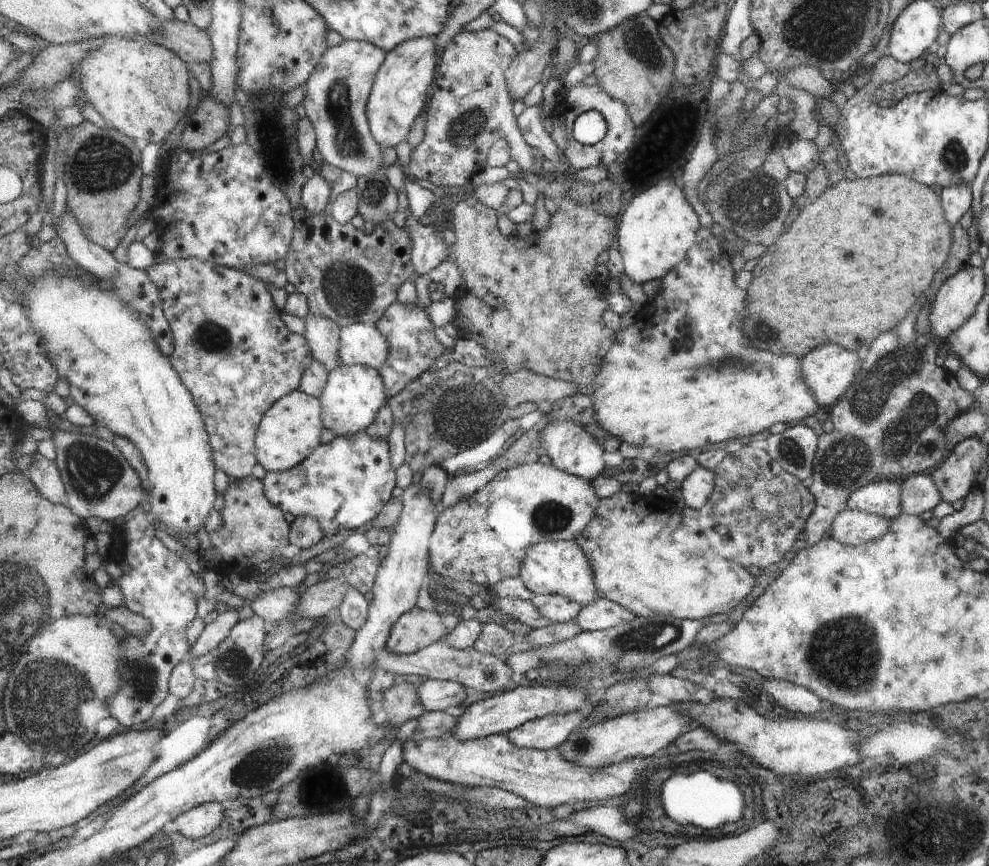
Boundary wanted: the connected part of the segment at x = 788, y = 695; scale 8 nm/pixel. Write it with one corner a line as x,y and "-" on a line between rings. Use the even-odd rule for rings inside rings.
775,678
764,680
760,686
764,686
764,690
790,712
800,712
808,716
821,710
821,698
806,687

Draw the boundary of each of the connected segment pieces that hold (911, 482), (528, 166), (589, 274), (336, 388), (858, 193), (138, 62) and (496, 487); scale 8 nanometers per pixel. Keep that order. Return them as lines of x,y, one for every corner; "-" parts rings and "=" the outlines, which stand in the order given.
917,474
905,479
903,494
904,501
901,506
904,507
904,512
913,515
920,515
926,510
930,512
942,501
942,495
931,475
=
493,29
460,31
445,46
441,54
438,80
425,114
425,135
419,145
411,149
405,172
409,178
428,180
445,188
462,187
484,168
486,152
492,142
506,139
515,147
522,170
534,172
540,162
516,126
512,114
512,96
505,74
508,72
516,48
=
470,195
467,199
457,202
453,208
453,232
456,237
451,249
451,258
459,268
464,282
461,291
456,295
454,308
455,318
459,321
457,328
457,338
472,339
486,350
489,350
495,357
494,370
503,376
518,372
520,369
528,369
536,374
541,374
553,379
562,379
570,384
575,384
576,392
583,395
593,396
594,382
601,366
616,340
616,332
606,326
604,312
608,308
607,300
608,288
602,277
596,273
597,258
603,250
612,245
612,239
618,227
618,219
609,216
600,216
593,208
573,201
568,195
564,197
560,204
560,209
551,216
549,227
538,234
532,230
529,235
519,237
518,234
504,236
497,227
497,215
495,209
488,208
482,204
476,197
=
338,365
327,374
321,398
324,426
335,436
362,433
377,420
386,402
386,389
380,371
362,365
=
886,173
877,177
856,178
850,180
840,179
836,184
829,185
827,189
814,201
808,201
802,208
796,220
794,220
788,232
782,234
778,240
778,246
774,244
767,256
760,258
753,269
753,279
748,286
748,316
743,320
742,331
748,345
760,350
771,350
777,355
794,355
796,359
805,357
820,344
836,343
851,351
858,351
859,348
868,348
877,341
881,334
891,331
898,324
905,320
914,302
930,288
936,270
943,268
948,260
950,242
953,242
953,230
950,230
950,223
945,217
944,207
940,206
940,198
932,187
916,182
914,179
899,175
898,173
=
115,36
84,59
77,75
83,80
83,100
90,98
108,122
135,141
163,145
190,110
191,70
185,59
164,45
148,38
=
552,463
522,464
500,471
474,496
462,498
454,507
442,509
437,514
436,528
430,538
430,563
432,568
452,580
468,580
479,586
492,588
505,578
518,577
524,566
528,550
544,541
574,541
580,537
600,508
600,499
591,481
560,470

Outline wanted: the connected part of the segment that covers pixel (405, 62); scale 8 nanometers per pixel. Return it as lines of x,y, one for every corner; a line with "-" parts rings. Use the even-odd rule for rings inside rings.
420,37
401,42
389,50
385,62
376,74
368,100
369,129
384,148
395,148
408,137
414,121
422,114
428,98
428,88
434,80
436,68
436,37

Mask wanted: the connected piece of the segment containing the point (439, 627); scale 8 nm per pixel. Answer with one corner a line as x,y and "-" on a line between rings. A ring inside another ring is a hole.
419,607
405,612
392,627
385,649
389,653
411,655
446,636
446,628
436,611

